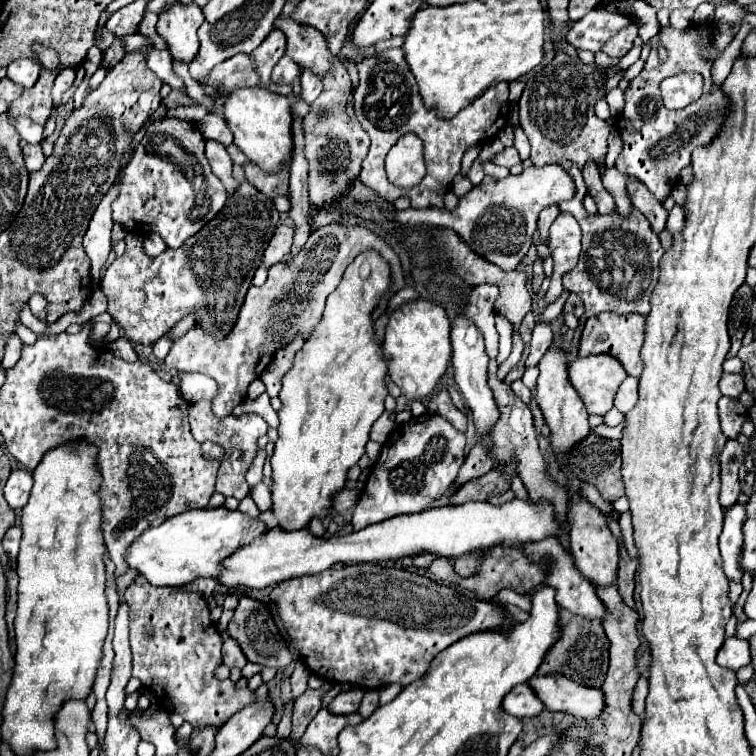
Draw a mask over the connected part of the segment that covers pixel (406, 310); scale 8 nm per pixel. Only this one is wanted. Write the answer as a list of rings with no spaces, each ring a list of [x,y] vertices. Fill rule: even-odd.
[[[429,300],[407,302],[389,316],[383,350],[385,356],[391,358],[389,378],[401,388],[405,398],[421,400],[433,396],[439,380],[443,378],[451,362],[449,330],[449,318],[445,310]]]

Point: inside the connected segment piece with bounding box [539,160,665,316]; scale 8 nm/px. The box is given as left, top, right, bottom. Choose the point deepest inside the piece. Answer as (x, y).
(619, 266)

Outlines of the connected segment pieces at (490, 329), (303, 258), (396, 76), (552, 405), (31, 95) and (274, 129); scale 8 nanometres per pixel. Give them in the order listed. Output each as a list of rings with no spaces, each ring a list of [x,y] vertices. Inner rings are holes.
[[[479,284],[471,290],[469,294],[469,304],[465,304],[465,316],[469,316],[477,328],[481,330],[481,334],[485,336],[485,350],[489,354],[489,358],[497,356],[497,342],[499,342],[499,334],[495,330],[495,322],[493,322],[493,304],[499,296],[499,288],[491,286],[491,284]]]
[[[327,224],[311,232],[307,244],[299,252],[299,256],[291,260],[291,264],[285,266],[281,262],[271,266],[267,282],[261,288],[249,288],[239,312],[239,320],[225,340],[217,342],[209,334],[205,334],[201,326],[193,326],[183,338],[173,342],[173,348],[165,358],[165,366],[177,372],[201,372],[211,376],[219,386],[219,394],[213,402],[213,412],[219,418],[229,416],[231,410],[247,396],[247,386],[255,378],[259,378],[267,364],[273,360],[275,352],[289,344],[297,332],[301,332],[303,338],[311,334],[315,322],[319,322],[323,314],[327,294],[337,288],[349,262],[365,248],[375,248],[391,264],[393,272],[391,294],[381,300],[381,304],[373,312],[373,318],[379,318],[381,312],[387,308],[389,298],[405,286],[399,256],[381,236],[377,236],[369,228],[363,228],[361,224]]]
[[[389,48],[383,52],[373,52],[357,62],[359,84],[353,92],[355,98],[355,116],[361,122],[363,130],[371,136],[371,148],[367,158],[363,160],[359,180],[377,192],[379,198],[393,202],[399,196],[407,196],[411,200],[411,208],[439,208],[443,210],[443,196],[449,192],[453,178],[459,174],[461,158],[467,148],[479,146],[479,140],[489,142],[495,138],[501,128],[507,124],[507,96],[509,84],[499,82],[497,86],[483,92],[475,102],[463,108],[455,118],[439,118],[435,108],[427,108],[423,98],[419,98],[419,88],[415,76],[411,74],[405,54],[401,48]],[[415,132],[425,144],[425,162],[427,162],[427,178],[421,180],[415,188],[397,188],[385,176],[385,156],[391,146],[397,142],[401,134]]]
[[[557,334],[551,342],[551,346],[547,348],[547,352],[541,356],[539,360],[539,380],[537,380],[537,404],[543,410],[545,416],[545,424],[551,430],[551,446],[553,452],[557,456],[557,460],[563,458],[563,454],[575,446],[581,438],[585,438],[589,434],[589,424],[587,424],[587,410],[583,400],[579,398],[579,392],[569,384],[569,374],[567,374],[567,354],[563,350],[565,344],[565,336]]]
[[[43,72],[39,82],[31,90],[23,90],[23,94],[9,104],[9,118],[15,120],[17,116],[29,116],[35,124],[45,126],[47,118],[51,116],[51,84],[57,72]]]
[[[237,88],[227,96],[223,114],[235,136],[235,144],[253,164],[257,164],[269,174],[291,166],[289,162],[293,154],[293,116],[289,110],[287,96],[273,94],[265,88]]]

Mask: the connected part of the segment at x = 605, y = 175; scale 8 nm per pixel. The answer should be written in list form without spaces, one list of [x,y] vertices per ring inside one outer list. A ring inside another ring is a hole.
[[[603,166],[599,174],[601,174],[601,182],[603,182],[603,186],[615,196],[619,214],[627,216],[627,214],[633,210],[633,204],[629,202],[629,194],[627,194],[627,188],[625,188],[627,176],[621,174],[619,170],[615,170],[615,168],[607,168],[607,166]]]

